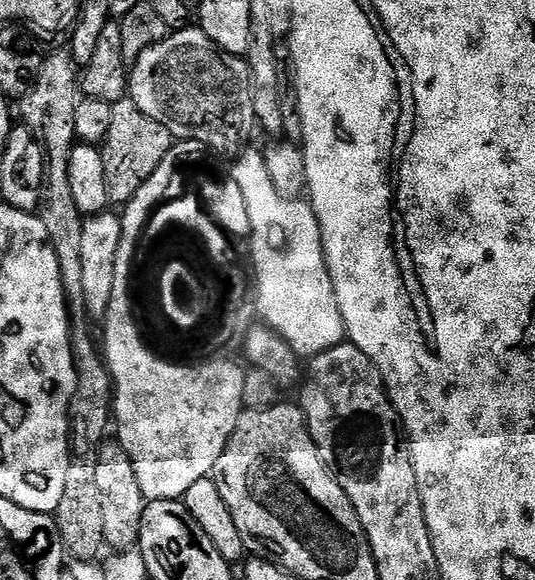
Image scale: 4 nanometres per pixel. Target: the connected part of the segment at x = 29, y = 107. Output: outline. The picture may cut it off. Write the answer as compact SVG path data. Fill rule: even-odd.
M62 49L55 55L41 60L38 76L34 79L32 89L20 100L20 107L22 107L21 122L33 133L46 158L46 172L36 214L48 233L50 248L56 253L62 288L66 294L66 305L73 320L70 329L71 351L74 354L74 367L78 374L75 395L70 403L68 477L65 478L64 497L60 497L56 518L60 537L69 558L94 561L98 559L98 554L99 556L103 554L106 547L104 516L100 505L100 492L96 485L96 457L107 438L106 426L109 423L111 426L112 423L112 380L103 352L99 344L98 347L94 344L94 339L86 328L86 302L84 288L80 281L80 233L84 216L76 209L76 201L72 198L72 185L68 181L68 157L76 145L74 122L79 98L79 68L69 50Z

